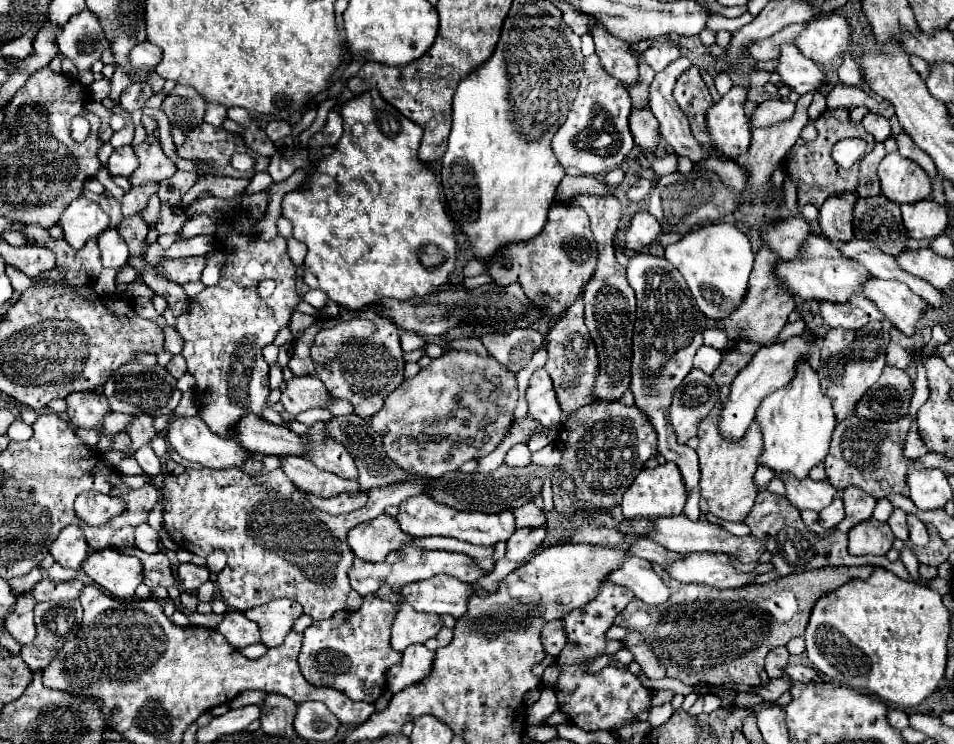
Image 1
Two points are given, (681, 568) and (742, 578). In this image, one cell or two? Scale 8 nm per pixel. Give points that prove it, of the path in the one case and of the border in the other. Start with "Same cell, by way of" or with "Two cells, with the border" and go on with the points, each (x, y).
Same cell, by way of (724, 569)

